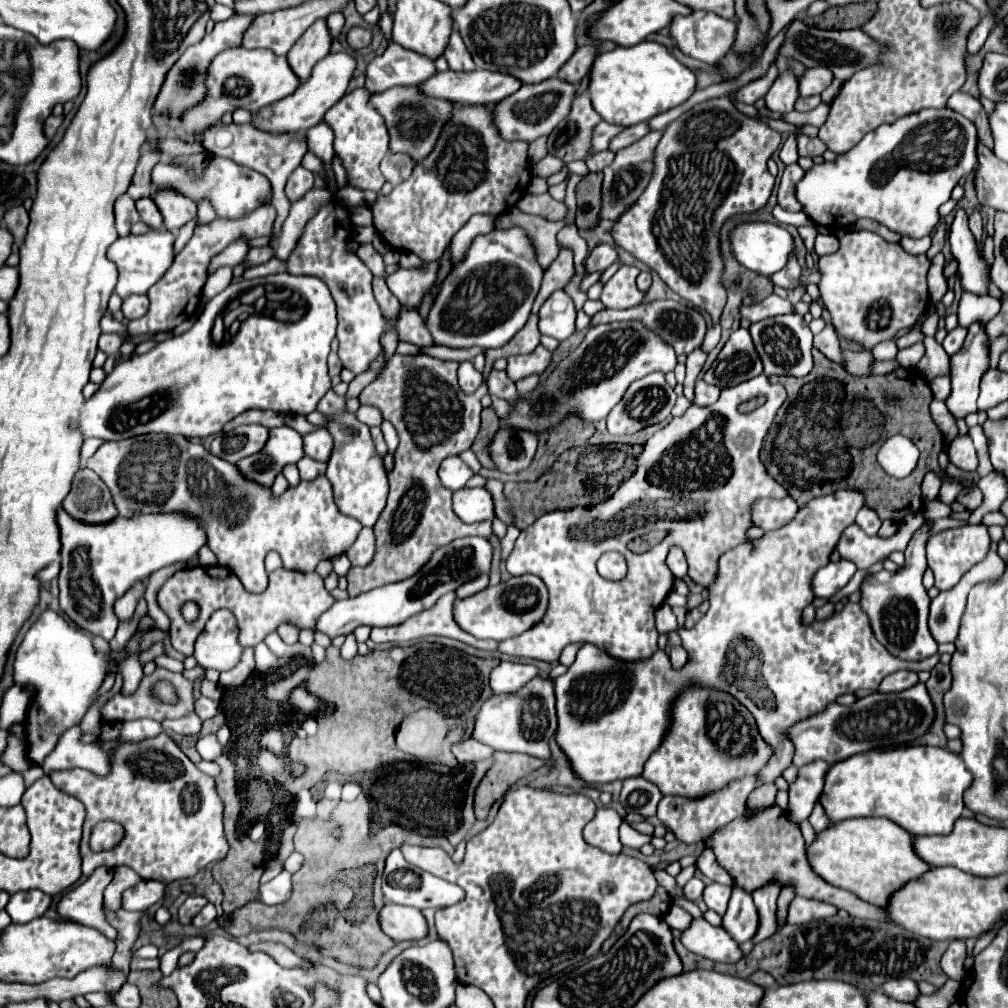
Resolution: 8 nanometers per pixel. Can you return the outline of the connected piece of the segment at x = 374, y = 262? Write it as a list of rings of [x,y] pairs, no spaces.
[[[361,244],[359,250],[357,250],[359,258],[363,260],[363,264],[371,270],[373,276],[381,276],[383,274],[383,260],[381,260],[381,254],[373,248],[373,244]]]

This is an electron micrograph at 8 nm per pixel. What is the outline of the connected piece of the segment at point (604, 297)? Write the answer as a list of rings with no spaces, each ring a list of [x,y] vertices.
[[[623,264],[615,272],[615,276],[611,276],[611,280],[605,284],[603,294],[601,294],[601,302],[607,308],[615,308],[615,310],[633,308],[633,306],[641,304],[645,294],[639,292],[639,288],[635,286],[637,274],[639,274],[639,268]]]

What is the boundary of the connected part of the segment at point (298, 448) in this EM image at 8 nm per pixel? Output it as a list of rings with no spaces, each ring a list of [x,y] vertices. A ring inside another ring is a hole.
[[[279,426],[269,430],[269,440],[257,454],[237,462],[239,470],[263,486],[271,486],[275,476],[283,470],[285,464],[295,464],[303,458],[301,434],[289,426]]]

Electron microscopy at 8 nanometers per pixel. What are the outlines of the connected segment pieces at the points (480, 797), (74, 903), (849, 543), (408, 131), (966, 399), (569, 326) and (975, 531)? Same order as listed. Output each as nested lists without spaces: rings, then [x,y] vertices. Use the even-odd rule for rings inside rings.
[[[495,752],[493,766],[487,770],[483,780],[475,790],[475,818],[485,820],[491,804],[507,790],[507,786],[515,784],[519,778],[535,772],[543,766],[543,760],[527,756],[527,754],[509,754],[509,752]]]
[[[97,868],[83,884],[69,890],[57,904],[57,912],[63,920],[75,920],[103,932],[109,940],[115,940],[115,928],[105,920],[103,914],[103,890],[111,882],[113,872]]]
[[[905,516],[901,528],[891,538],[867,536],[856,523],[853,523],[841,534],[837,550],[841,552],[841,557],[854,562],[859,570],[869,570],[877,560],[885,560],[889,552],[905,550],[913,532],[915,516]]]
[[[395,86],[395,88],[389,88],[387,92],[373,94],[371,104],[385,118],[385,124],[391,136],[391,152],[407,152],[415,162],[421,162],[427,156],[427,152],[431,152],[443,124],[451,114],[451,102],[427,100],[427,96],[419,96],[419,92],[415,92],[415,86],[409,86],[409,88]]]
[[[971,324],[969,336],[963,348],[951,356],[951,392],[945,400],[953,418],[965,418],[971,412],[977,412],[977,394],[979,394],[979,380],[983,372],[989,368],[989,350],[987,350],[987,336],[983,334],[983,324]]]
[[[553,292],[539,310],[539,330],[545,336],[567,340],[575,332],[577,310],[573,300],[563,292]]]
[[[985,524],[951,528],[931,536],[927,542],[927,564],[935,574],[935,586],[939,590],[951,590],[971,566],[975,566],[987,556],[989,546],[991,546],[991,538]]]

